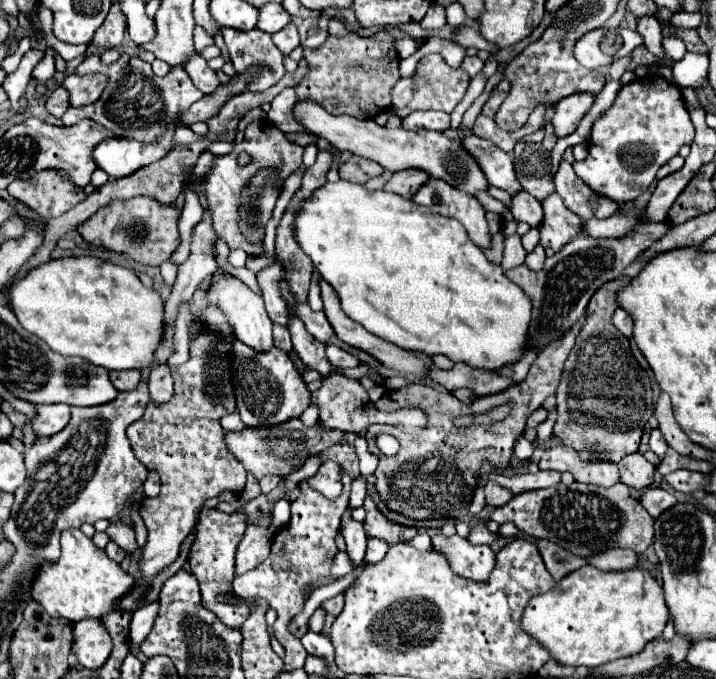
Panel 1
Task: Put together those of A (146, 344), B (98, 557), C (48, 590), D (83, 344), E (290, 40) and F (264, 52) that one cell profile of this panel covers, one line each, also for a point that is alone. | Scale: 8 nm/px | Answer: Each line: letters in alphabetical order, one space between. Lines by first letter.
A D
B C
E
F

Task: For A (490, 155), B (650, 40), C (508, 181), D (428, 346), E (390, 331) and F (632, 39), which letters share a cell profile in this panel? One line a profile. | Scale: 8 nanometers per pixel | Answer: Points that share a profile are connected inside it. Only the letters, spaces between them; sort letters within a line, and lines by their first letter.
A C
B
D E
F

